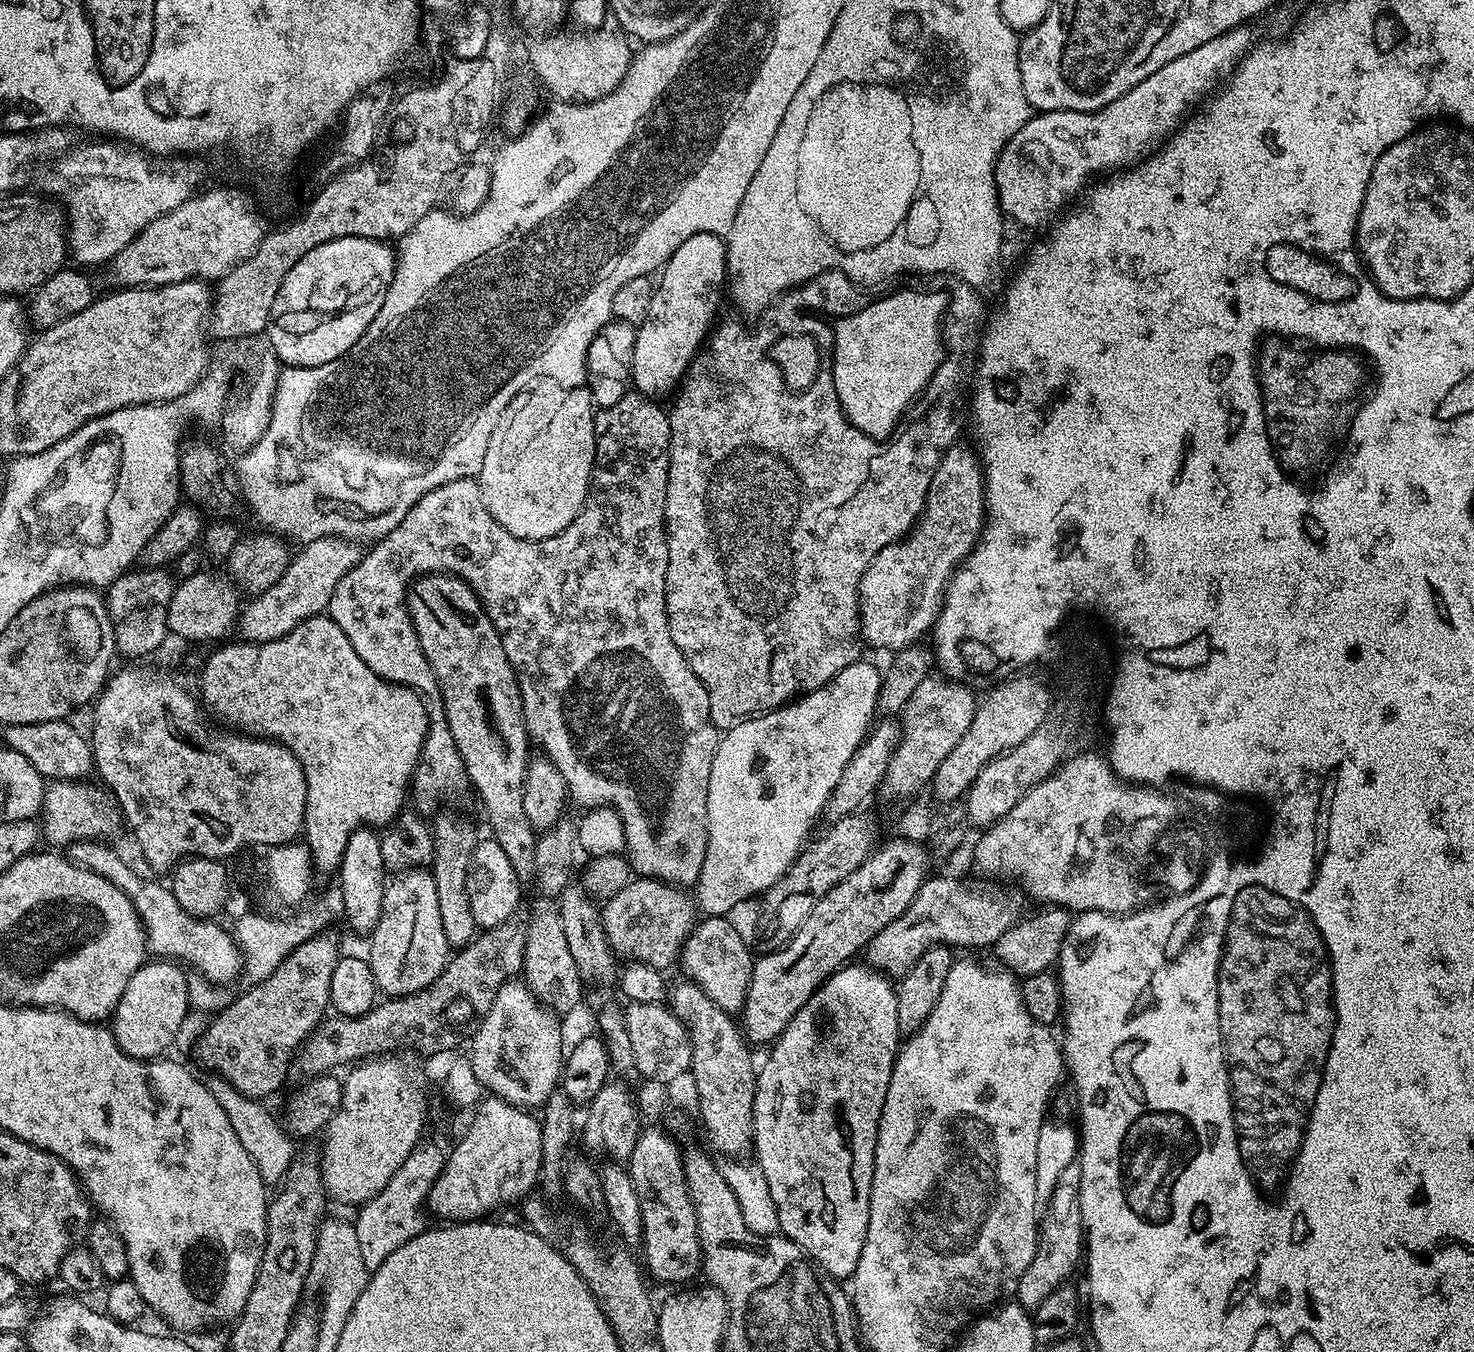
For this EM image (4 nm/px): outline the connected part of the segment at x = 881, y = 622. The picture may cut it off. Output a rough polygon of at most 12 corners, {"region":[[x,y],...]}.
{"region":[[944,449],[911,533],[860,583],[860,636],[923,641],[986,523],[982,461]]}

